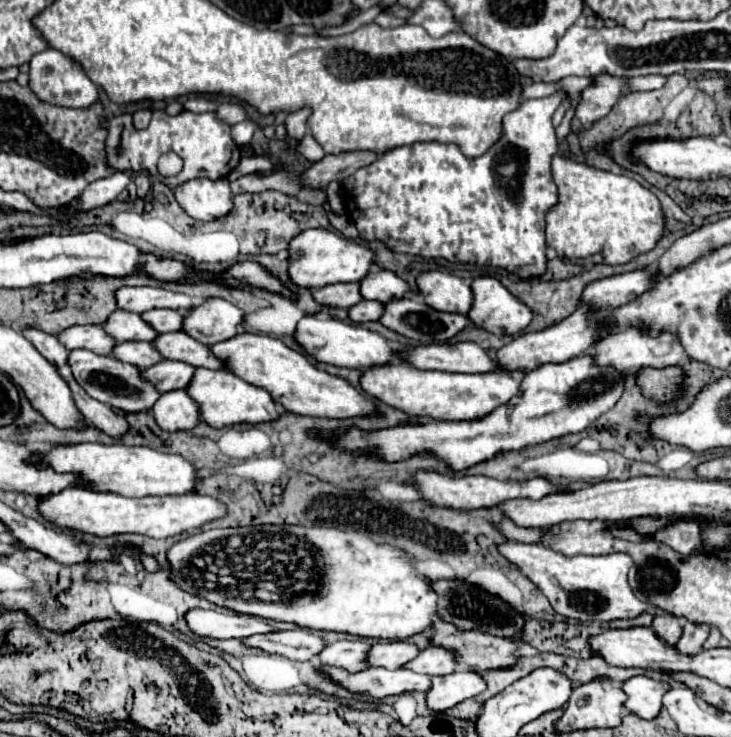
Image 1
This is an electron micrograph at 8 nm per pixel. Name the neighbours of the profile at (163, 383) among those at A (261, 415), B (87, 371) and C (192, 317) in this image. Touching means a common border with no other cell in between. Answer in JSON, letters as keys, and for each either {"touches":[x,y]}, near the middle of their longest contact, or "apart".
{"A":{"touches":[192,379]},"B":{"touches":[149,381]},"C":"apart"}

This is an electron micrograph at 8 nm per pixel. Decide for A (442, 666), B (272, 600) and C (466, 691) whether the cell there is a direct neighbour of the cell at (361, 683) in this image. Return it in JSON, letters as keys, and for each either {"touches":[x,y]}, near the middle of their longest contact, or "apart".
{"A":{"touches":[417,671]},"B":"apart","C":{"touches":[429,686]}}

